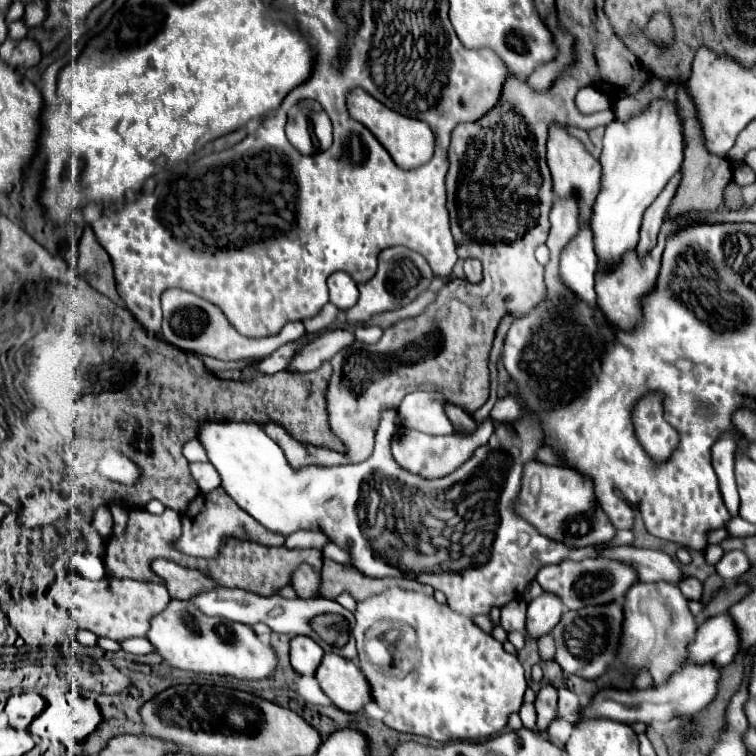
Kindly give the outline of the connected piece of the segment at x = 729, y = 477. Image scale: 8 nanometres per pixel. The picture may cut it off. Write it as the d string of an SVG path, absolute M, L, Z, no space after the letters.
M723 433L717 443L711 447L713 455L713 469L719 477L719 489L725 501L725 507L737 515L739 513L739 495L737 495L737 485L735 485L735 475L733 475L733 463L735 463L735 449L737 449L739 435L733 433Z

